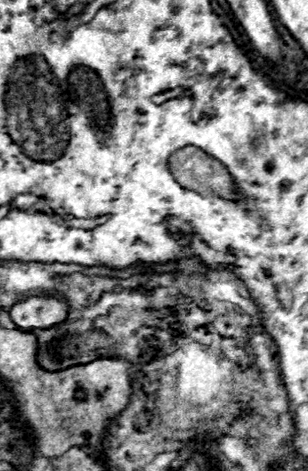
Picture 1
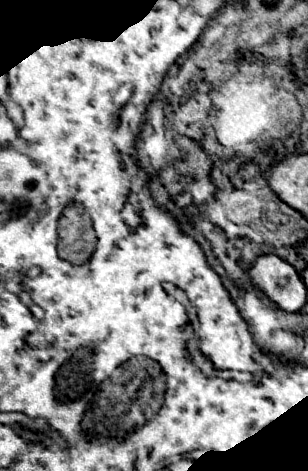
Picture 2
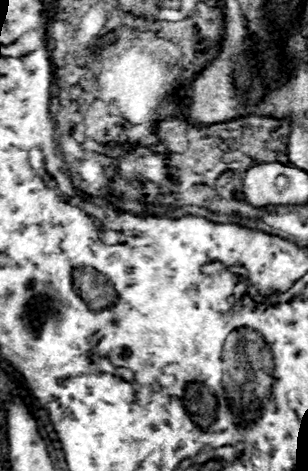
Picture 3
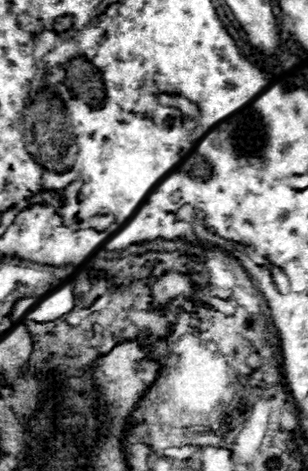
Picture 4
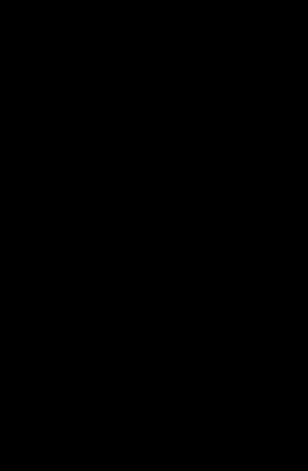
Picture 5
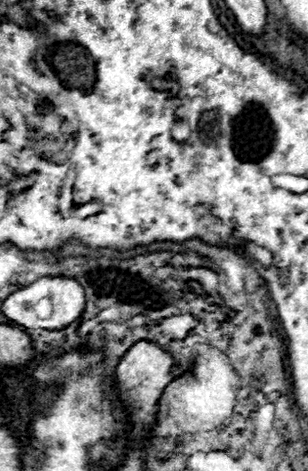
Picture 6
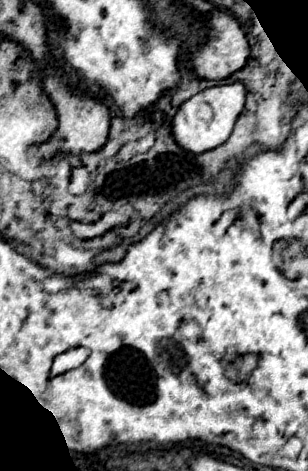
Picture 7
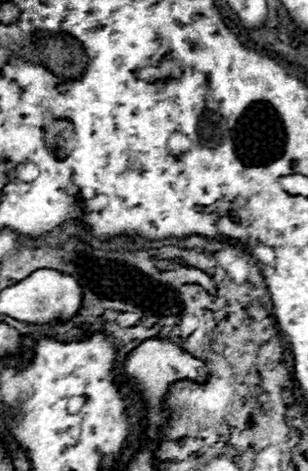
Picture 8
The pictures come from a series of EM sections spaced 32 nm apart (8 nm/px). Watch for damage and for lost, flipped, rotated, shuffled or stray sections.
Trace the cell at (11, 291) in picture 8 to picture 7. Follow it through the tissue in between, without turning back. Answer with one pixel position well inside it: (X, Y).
(205, 120)

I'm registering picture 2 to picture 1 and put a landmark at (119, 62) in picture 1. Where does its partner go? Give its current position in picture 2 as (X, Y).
(33, 364)

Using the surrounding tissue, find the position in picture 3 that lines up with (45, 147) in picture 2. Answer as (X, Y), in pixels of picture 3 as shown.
(15, 246)

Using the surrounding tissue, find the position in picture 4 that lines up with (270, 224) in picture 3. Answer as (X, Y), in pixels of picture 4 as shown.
(51, 277)

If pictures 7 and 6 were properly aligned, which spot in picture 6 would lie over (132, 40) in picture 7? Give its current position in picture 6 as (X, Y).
(55, 405)

